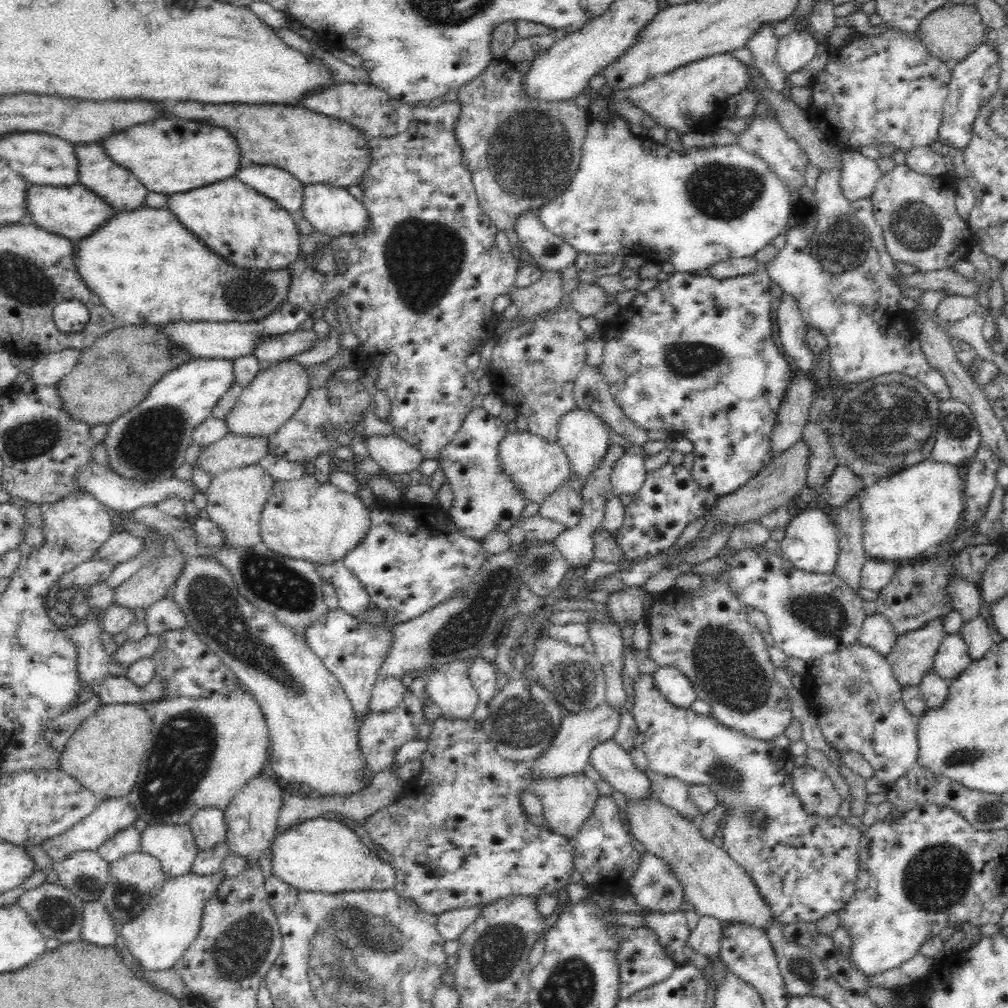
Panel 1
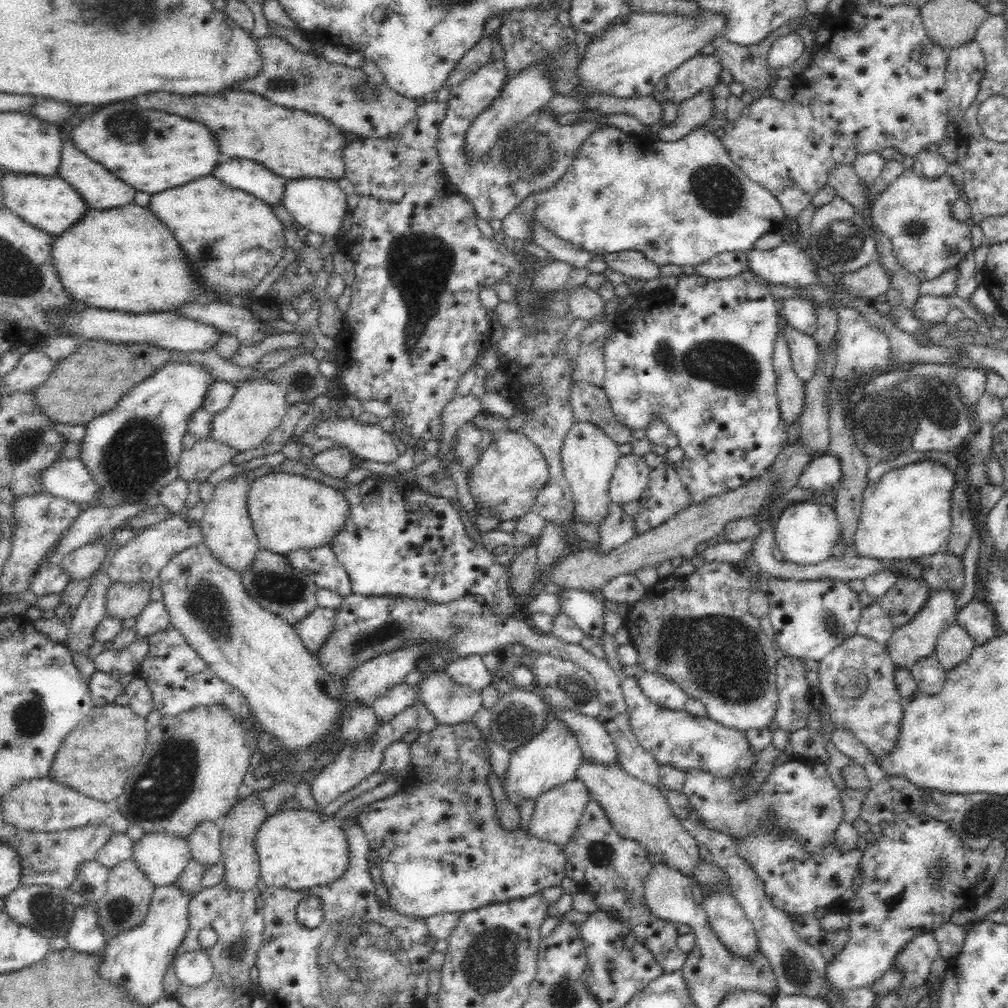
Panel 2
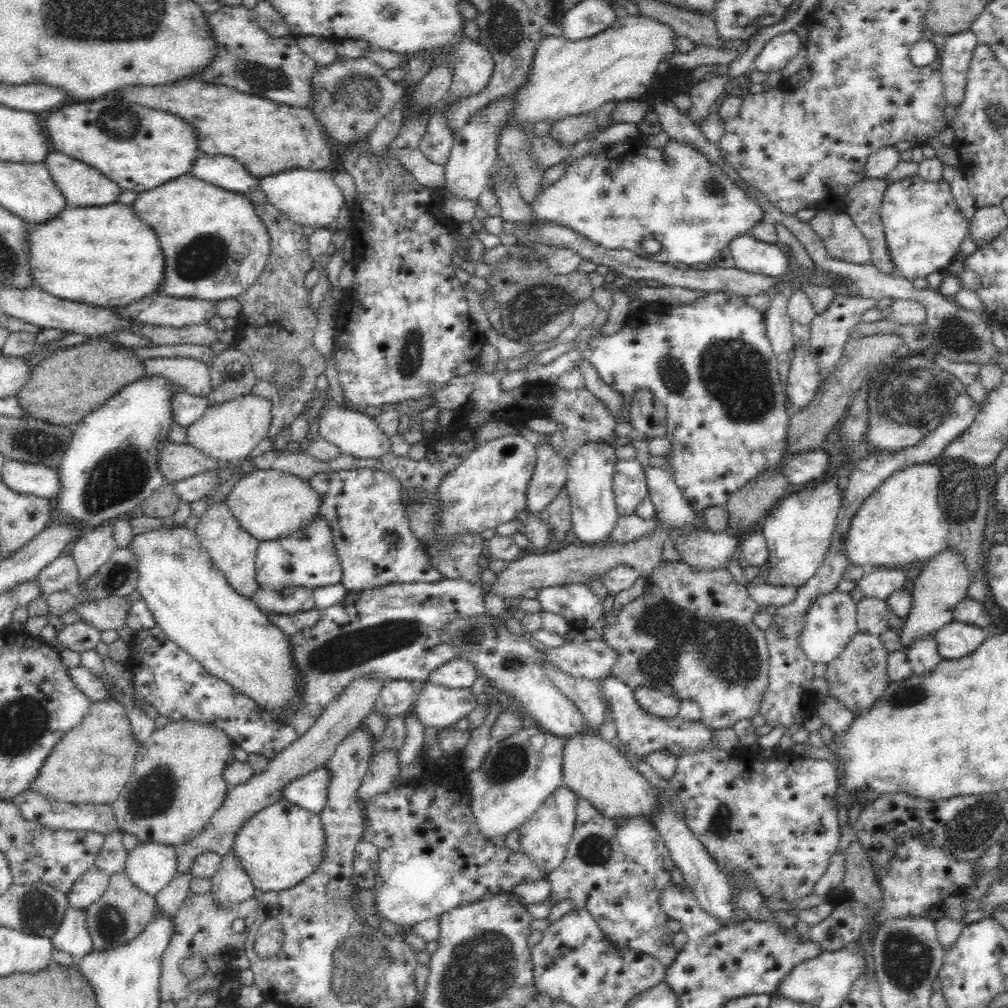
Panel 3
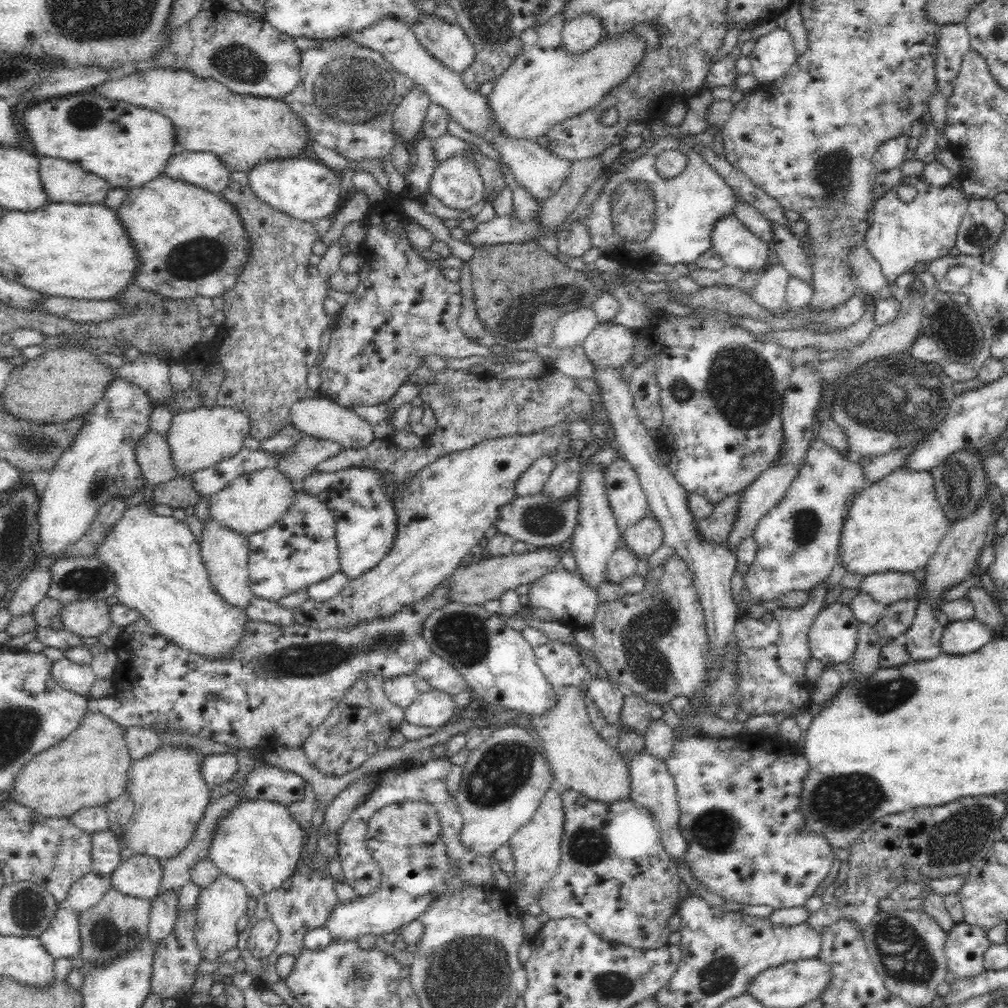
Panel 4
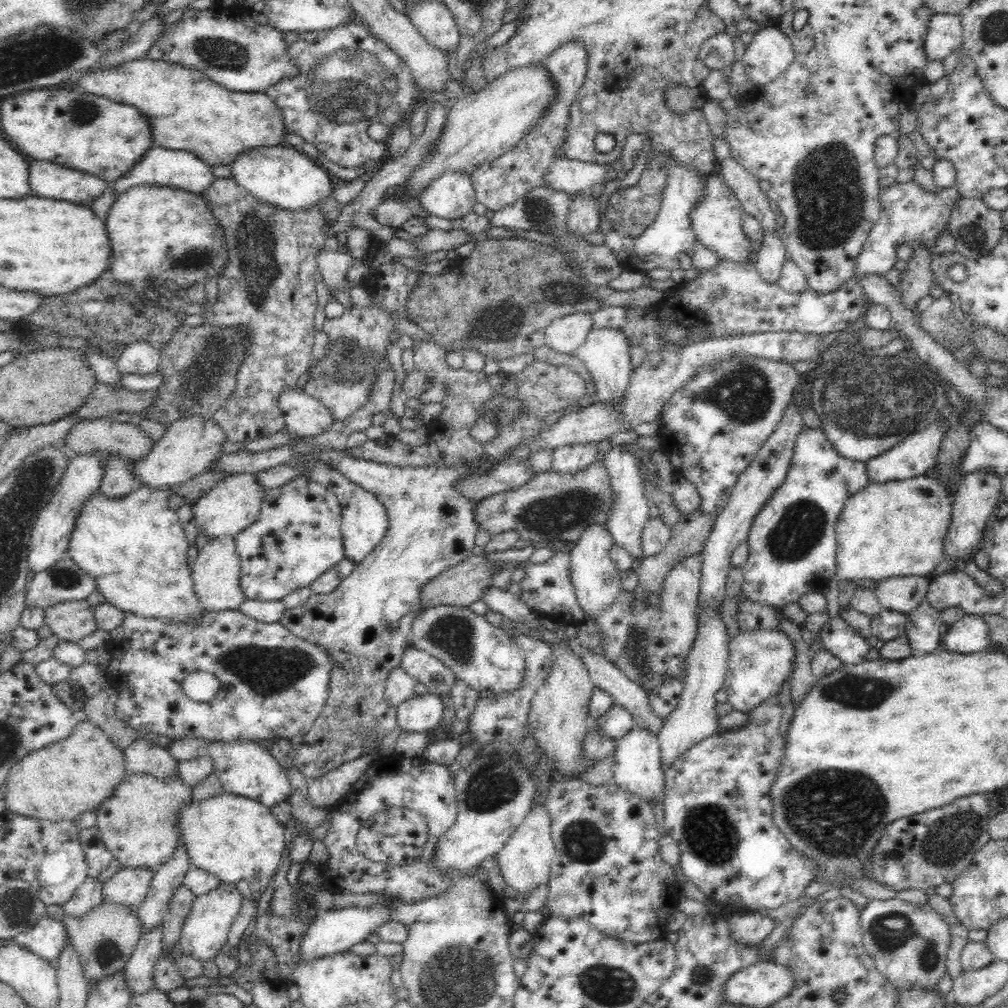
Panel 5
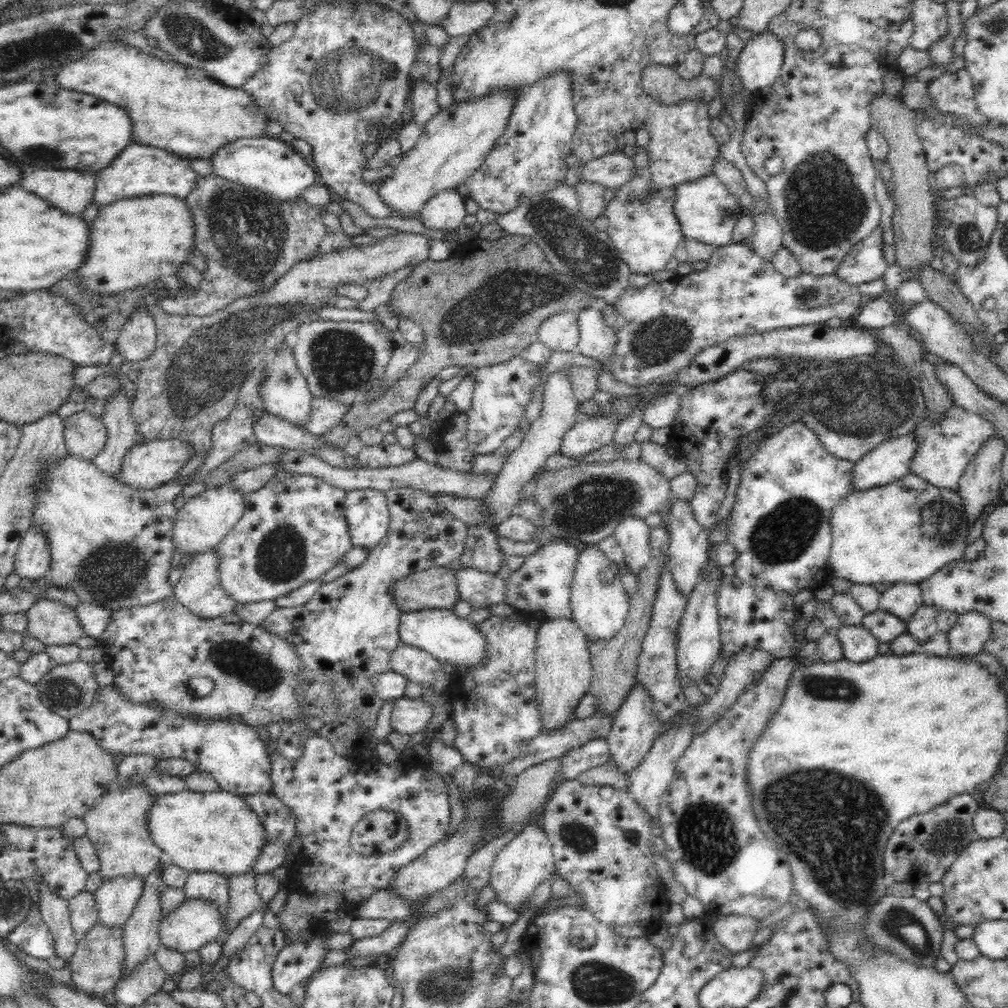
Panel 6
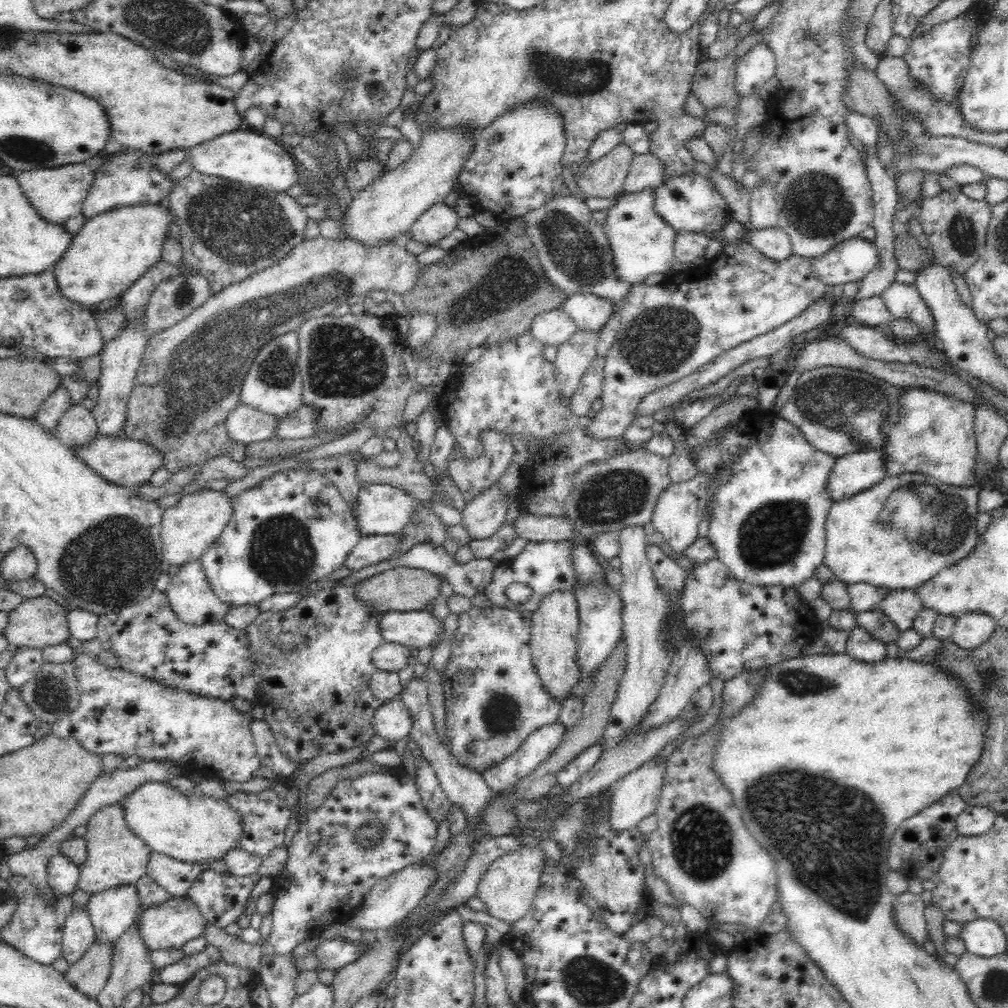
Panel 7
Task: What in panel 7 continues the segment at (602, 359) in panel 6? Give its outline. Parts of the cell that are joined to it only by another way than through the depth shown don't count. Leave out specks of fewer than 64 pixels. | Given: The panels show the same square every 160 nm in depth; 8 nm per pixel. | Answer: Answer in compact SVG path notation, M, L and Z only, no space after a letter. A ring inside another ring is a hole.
M574 292L559 307L574 320L578 329L601 331L613 312L613 302L591 292Z

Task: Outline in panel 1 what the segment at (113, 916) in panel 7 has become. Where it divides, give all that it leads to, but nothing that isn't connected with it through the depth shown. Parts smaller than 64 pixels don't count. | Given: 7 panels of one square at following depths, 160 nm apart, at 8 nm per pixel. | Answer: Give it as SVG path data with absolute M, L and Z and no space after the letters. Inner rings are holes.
M164 824L147 827L141 833L139 852L158 860L164 877L171 879L190 873L199 851L188 824Z

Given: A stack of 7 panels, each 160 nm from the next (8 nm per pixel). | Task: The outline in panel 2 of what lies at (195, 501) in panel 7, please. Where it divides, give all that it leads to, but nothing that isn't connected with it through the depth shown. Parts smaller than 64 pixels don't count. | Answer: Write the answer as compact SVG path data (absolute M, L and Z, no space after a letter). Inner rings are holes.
M269 469L251 482L246 509L260 549L280 555L298 548L310 549L329 544L332 536L344 528L348 501L340 491L310 477Z

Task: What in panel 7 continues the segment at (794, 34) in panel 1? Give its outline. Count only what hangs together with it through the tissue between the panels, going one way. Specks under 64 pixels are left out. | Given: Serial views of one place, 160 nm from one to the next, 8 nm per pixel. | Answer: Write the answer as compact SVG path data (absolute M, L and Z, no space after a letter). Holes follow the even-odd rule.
M767 43L753 46L735 66L734 90L738 96L756 95L768 78L775 75L775 56Z

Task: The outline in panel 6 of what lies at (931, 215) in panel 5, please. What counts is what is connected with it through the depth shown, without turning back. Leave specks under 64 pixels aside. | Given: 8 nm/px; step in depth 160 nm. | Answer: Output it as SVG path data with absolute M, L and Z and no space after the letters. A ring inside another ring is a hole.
M878 228L853 244L832 274L848 284L859 285L882 277L887 266L882 251L882 230Z

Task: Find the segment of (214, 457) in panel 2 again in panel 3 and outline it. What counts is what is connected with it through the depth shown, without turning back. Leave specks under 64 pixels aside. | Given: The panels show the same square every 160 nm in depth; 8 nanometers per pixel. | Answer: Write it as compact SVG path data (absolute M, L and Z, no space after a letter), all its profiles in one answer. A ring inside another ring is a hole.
M172 442L162 446L156 463L164 477L164 482L168 483L175 483L200 474L200 472L212 470L219 464L196 448Z

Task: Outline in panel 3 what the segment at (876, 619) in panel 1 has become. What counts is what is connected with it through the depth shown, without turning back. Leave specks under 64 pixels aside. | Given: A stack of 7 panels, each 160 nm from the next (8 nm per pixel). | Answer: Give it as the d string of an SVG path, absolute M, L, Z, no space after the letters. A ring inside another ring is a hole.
M863 597L856 604L857 627L876 636L887 630L889 613L885 600Z

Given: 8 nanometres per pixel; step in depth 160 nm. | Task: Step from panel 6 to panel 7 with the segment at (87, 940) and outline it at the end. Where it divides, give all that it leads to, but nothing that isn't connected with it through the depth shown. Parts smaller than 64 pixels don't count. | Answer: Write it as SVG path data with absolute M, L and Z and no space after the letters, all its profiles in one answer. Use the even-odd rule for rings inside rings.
M92 943L89 951L77 963L69 965L65 979L78 992L95 998L108 980L112 948L113 943Z

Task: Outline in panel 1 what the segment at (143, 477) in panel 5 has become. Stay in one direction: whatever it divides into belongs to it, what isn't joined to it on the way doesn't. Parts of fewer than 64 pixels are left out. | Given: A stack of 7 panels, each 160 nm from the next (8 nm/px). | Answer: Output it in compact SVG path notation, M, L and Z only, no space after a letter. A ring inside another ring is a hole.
M288 362L272 365L270 370L261 372L243 388L236 406L224 416L228 433L250 438L274 434L296 412L308 392L308 376L304 366Z

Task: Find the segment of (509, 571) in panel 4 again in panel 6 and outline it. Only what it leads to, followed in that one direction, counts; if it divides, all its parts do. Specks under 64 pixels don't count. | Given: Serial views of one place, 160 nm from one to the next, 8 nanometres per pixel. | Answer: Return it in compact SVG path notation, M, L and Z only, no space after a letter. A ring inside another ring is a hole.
M451 566L410 572L392 585L392 601L403 612L452 609L459 600L456 575Z

